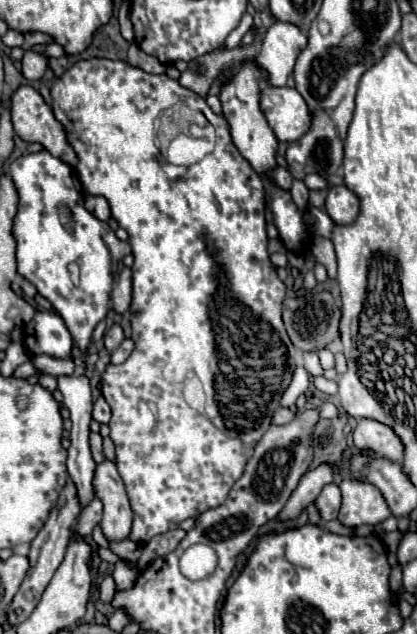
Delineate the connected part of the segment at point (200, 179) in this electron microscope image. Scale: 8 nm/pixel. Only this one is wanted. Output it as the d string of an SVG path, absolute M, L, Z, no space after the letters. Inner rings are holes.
M107 58L77 60L53 84L51 100L53 100L53 104L51 104L53 114L61 122L61 126L65 128L67 142L77 152L79 164L75 166L75 170L77 170L77 176L81 180L83 190L87 194L93 194L93 196L103 196L109 202L113 218L119 222L121 228L125 228L129 232L129 244L133 248L135 274L133 274L133 302L131 302L131 326L133 326L131 338L135 342L135 350L131 352L131 356L123 364L119 364L119 366L109 364L105 368L103 378L101 378L101 394L105 396L105 400L113 412L111 420L109 420L109 428L111 428L111 440L115 442L115 452L117 452L115 464L117 464L117 470L125 482L125 488L127 488L127 494L129 494L129 500L133 506L133 530L131 530L129 538L139 542L139 544L145 544L157 534L163 534L167 530L175 530L179 526L179 522L183 522L185 518L195 518L197 514L205 512L207 508L215 508L215 506L223 504L229 488L241 476L247 460L251 458L249 450L259 442L259 438L271 426L271 416L273 416L275 408L279 406L279 400L283 394L283 380L285 380L285 386L289 386L293 370L297 366L297 360L295 360L297 348L291 344L291 340L285 332L283 320L281 320L281 304L283 304L287 290L285 290L285 284L277 278L277 272L275 272L273 264L269 262L269 254L267 254L267 240L269 238L265 234L265 182L235 148L231 134L229 134L227 120L223 116L213 114L201 96L197 96L193 90L181 86L179 80L173 80L167 74L159 74L159 76L149 74L149 72L143 72L141 68L121 64L121 60L107 60ZM183 104L193 108L193 110L201 110L201 114L213 124L213 128L217 132L215 150L211 154L207 154L201 162L191 164L191 166L175 166L175 164L167 162L161 156L159 148L155 146L155 126L153 126L155 118L163 110L183 106Z

